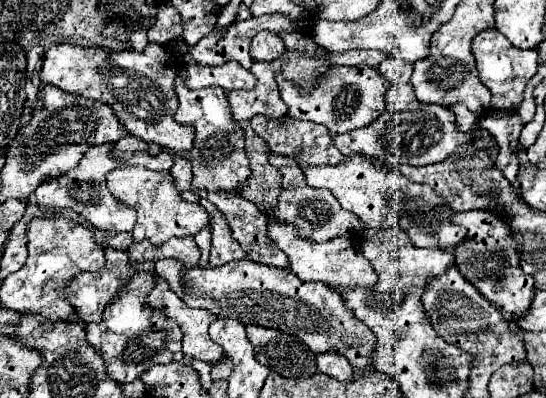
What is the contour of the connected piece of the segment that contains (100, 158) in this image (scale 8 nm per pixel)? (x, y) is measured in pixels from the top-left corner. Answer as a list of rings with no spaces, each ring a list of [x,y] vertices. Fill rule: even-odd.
[[[103,143],[97,147],[89,147],[89,151],[85,151],[83,159],[79,161],[79,165],[71,171],[67,171],[63,177],[51,177],[47,181],[43,181],[37,189],[35,189],[35,201],[39,207],[53,207],[53,209],[73,209],[77,211],[83,219],[87,219],[95,229],[103,229],[103,231],[131,231],[137,219],[136,211],[121,203],[115,201],[105,185],[105,175],[119,167],[121,161],[111,157],[113,153],[113,145]]]

